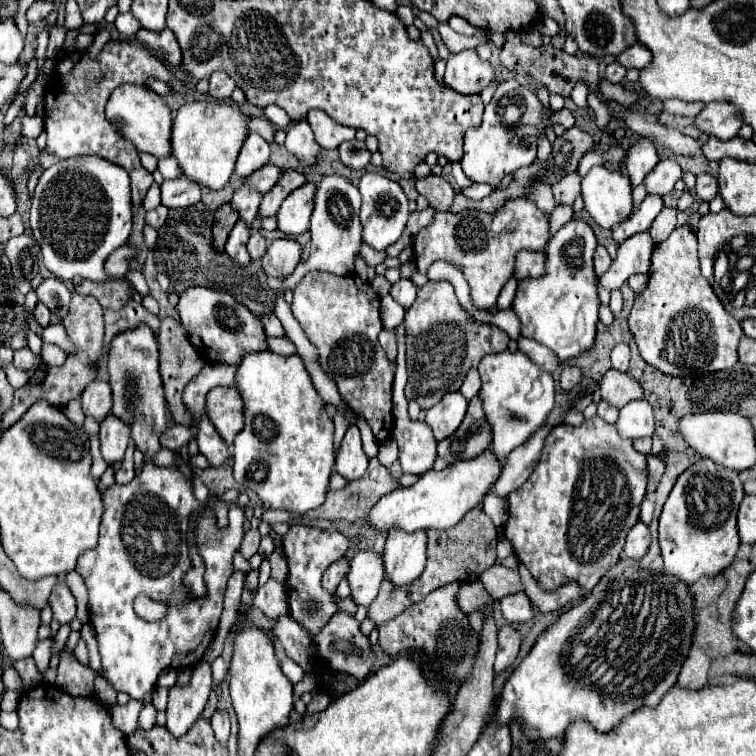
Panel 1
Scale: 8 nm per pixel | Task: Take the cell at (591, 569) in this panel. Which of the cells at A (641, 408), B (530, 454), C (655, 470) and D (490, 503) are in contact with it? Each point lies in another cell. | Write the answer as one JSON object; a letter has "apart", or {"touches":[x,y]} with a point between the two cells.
{"A":{"touches":[620,435]},"B":{"touches":[533,466]},"C":{"touches":[646,472]},"D":{"touches":[507,514]}}

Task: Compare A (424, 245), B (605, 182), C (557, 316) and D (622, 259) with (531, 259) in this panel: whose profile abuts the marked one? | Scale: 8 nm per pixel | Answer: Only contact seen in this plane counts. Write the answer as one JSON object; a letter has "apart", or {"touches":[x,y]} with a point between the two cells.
{"A":{"touches":[518,252]},"B":"apart","C":{"touches":[541,274]},"D":"apart"}

